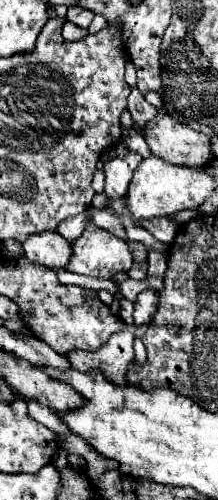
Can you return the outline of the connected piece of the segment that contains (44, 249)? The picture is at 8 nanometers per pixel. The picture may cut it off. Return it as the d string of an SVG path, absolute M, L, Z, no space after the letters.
M42 231L30 235L24 243L24 253L30 263L40 263L44 267L64 267L72 255L70 243L56 231Z

